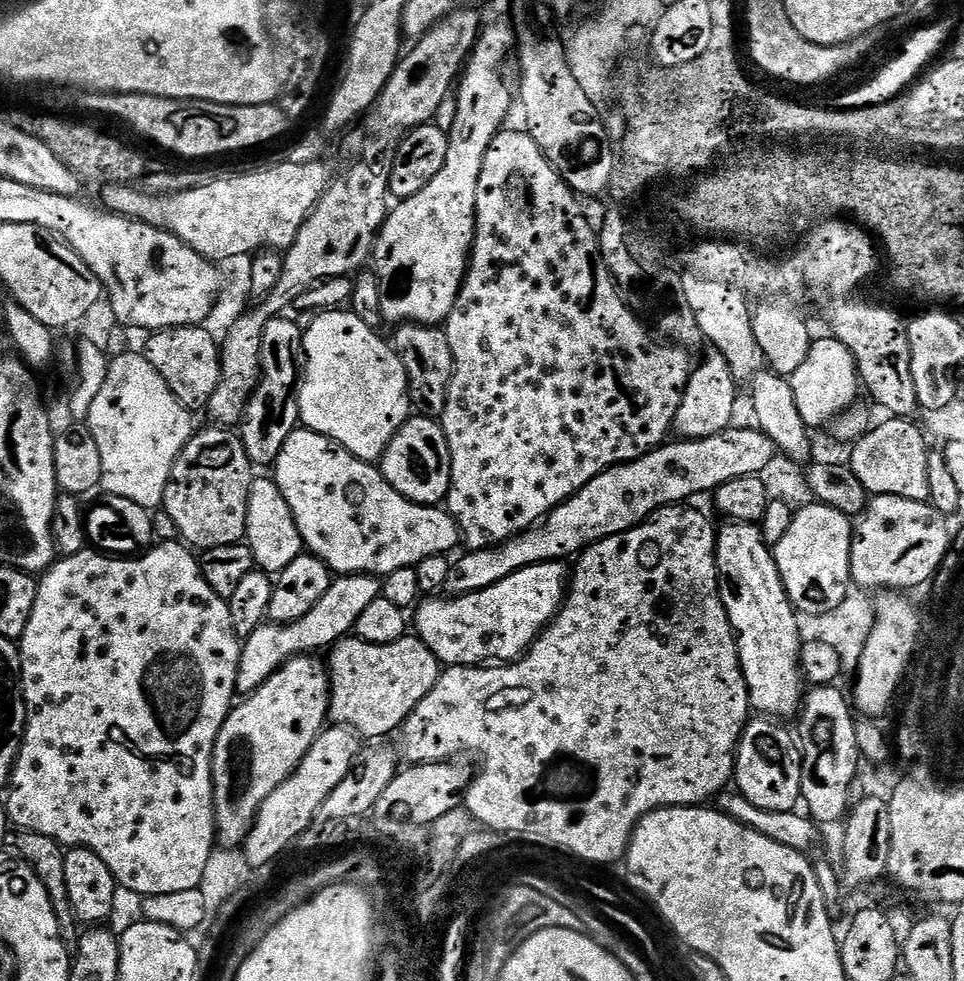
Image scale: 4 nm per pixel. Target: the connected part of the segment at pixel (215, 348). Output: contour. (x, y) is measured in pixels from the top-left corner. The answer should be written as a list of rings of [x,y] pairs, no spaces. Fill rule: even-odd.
[[[201,326],[190,328],[161,328],[153,331],[148,340],[146,355],[148,361],[162,374],[166,386],[189,410],[207,409],[214,390],[218,390],[220,381],[220,349],[221,345]]]

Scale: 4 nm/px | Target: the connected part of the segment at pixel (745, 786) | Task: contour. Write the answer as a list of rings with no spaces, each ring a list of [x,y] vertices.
[[[752,718],[744,725],[744,732],[740,736],[740,745],[736,747],[736,774],[734,784],[751,804],[758,806],[762,810],[791,812],[801,803],[801,753],[793,733],[791,731],[788,733],[780,724],[783,723],[777,722],[772,718]]]

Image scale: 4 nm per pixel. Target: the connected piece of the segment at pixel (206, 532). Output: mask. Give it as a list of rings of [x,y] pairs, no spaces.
[[[224,426],[211,427],[199,429],[176,459],[162,505],[174,518],[180,540],[196,550],[230,546],[245,539],[248,495],[254,479],[254,465],[239,435]]]

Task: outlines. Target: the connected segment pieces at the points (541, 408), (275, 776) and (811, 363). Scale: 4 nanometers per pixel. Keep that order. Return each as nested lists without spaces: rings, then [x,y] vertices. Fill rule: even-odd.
[[[502,130],[494,138],[494,142],[490,142],[486,158],[482,162],[482,174],[478,178],[476,237],[468,257],[464,284],[454,302],[454,310],[450,310],[446,321],[450,350],[454,354],[454,370],[448,387],[446,410],[438,417],[439,426],[446,434],[446,442],[450,446],[452,467],[446,511],[460,528],[463,547],[474,552],[492,548],[495,544],[504,544],[527,528],[536,527],[558,505],[580,492],[586,482],[598,478],[598,474],[616,464],[629,464],[631,460],[636,460],[665,443],[669,439],[668,431],[673,431],[678,406],[694,367],[693,361],[688,361],[690,356],[687,351],[672,342],[661,342],[655,335],[652,337],[647,326],[628,309],[615,278],[603,264],[597,229],[594,226],[592,229],[591,222],[580,209],[581,201],[535,144],[534,138],[524,130],[508,131]]]
[[[315,655],[296,656],[288,660],[265,682],[257,692],[245,695],[244,700],[228,713],[226,722],[216,739],[212,755],[212,785],[214,786],[214,810],[216,811],[216,834],[225,849],[236,850],[243,845],[256,821],[258,810],[282,782],[306,758],[310,746],[320,737],[326,727],[330,677],[328,665]]]
[[[833,338],[813,339],[810,350],[806,354],[806,362],[798,366],[798,370],[790,377],[794,390],[794,402],[798,402],[798,414],[802,414],[802,422],[806,422],[809,429],[816,430],[825,424],[831,425],[837,416],[840,416],[853,404],[857,403],[859,392],[862,392],[860,372],[856,368],[855,356],[842,344]]]

